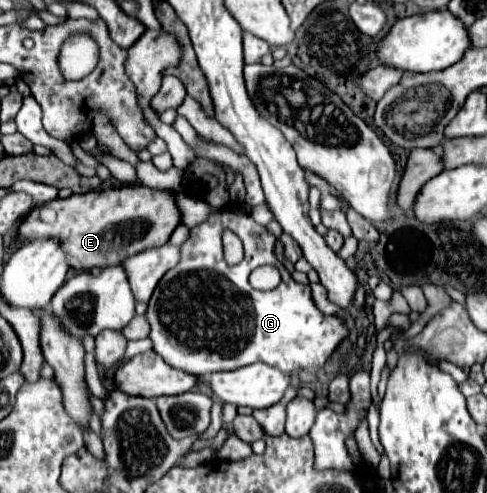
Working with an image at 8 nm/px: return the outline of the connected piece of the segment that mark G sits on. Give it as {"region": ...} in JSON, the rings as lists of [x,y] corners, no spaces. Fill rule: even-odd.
{"region":[[[225,206],[213,208],[205,222],[189,230],[189,238],[181,244],[179,264],[163,276],[151,296],[147,320],[151,324],[149,338],[153,340],[153,350],[169,366],[191,372],[193,376],[207,376],[221,370],[237,370],[255,362],[263,362],[285,374],[293,374],[299,368],[311,370],[323,366],[349,334],[345,320],[341,316],[325,316],[323,312],[319,312],[313,302],[311,288],[291,278],[287,268],[275,258],[273,248],[275,236],[265,226],[257,224],[249,214],[235,212]],[[225,230],[235,232],[245,246],[245,258],[235,266],[229,266],[223,258],[221,236]],[[263,264],[271,264],[281,272],[281,284],[267,292],[255,290],[249,284],[249,274]]]}

